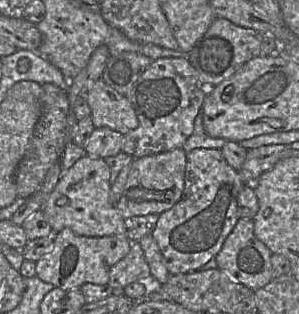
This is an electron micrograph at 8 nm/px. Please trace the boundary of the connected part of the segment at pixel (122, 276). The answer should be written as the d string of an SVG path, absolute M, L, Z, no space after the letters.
M132 242L129 253L110 268L108 285L113 289L121 290L132 282L151 277L140 244Z

